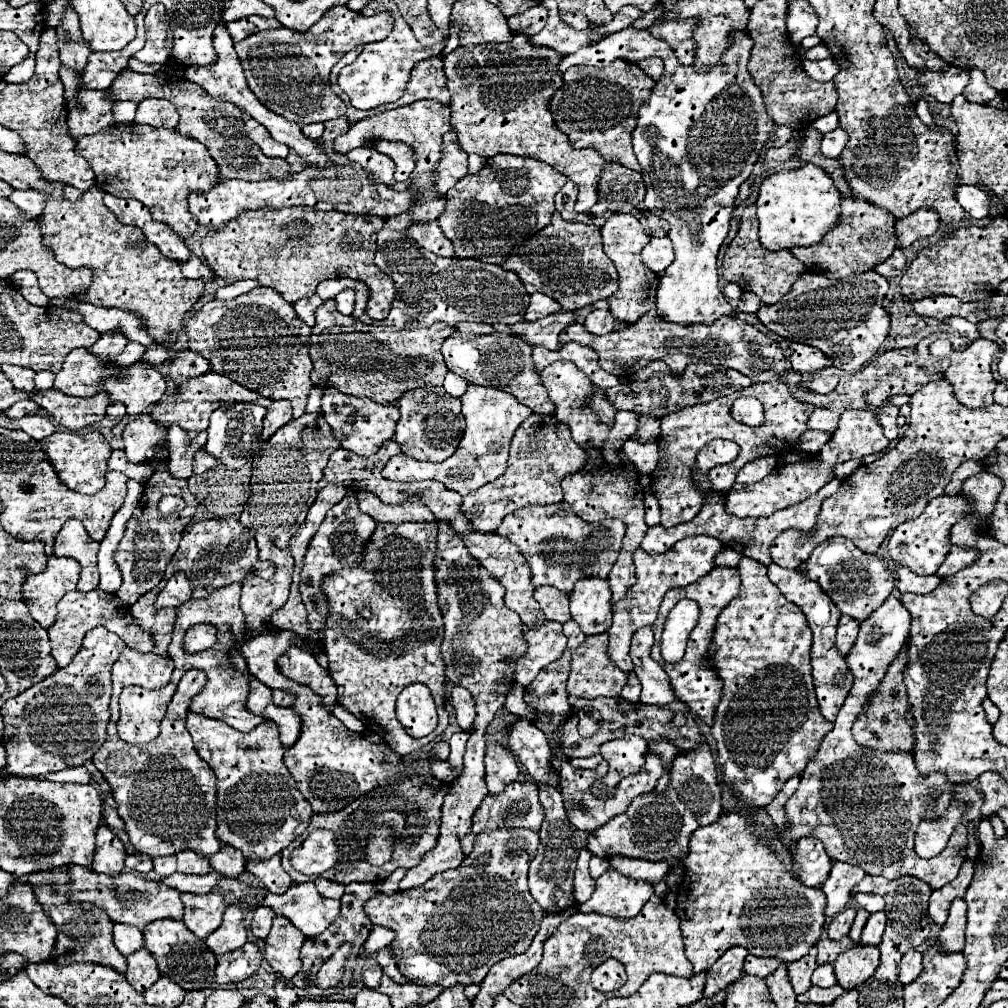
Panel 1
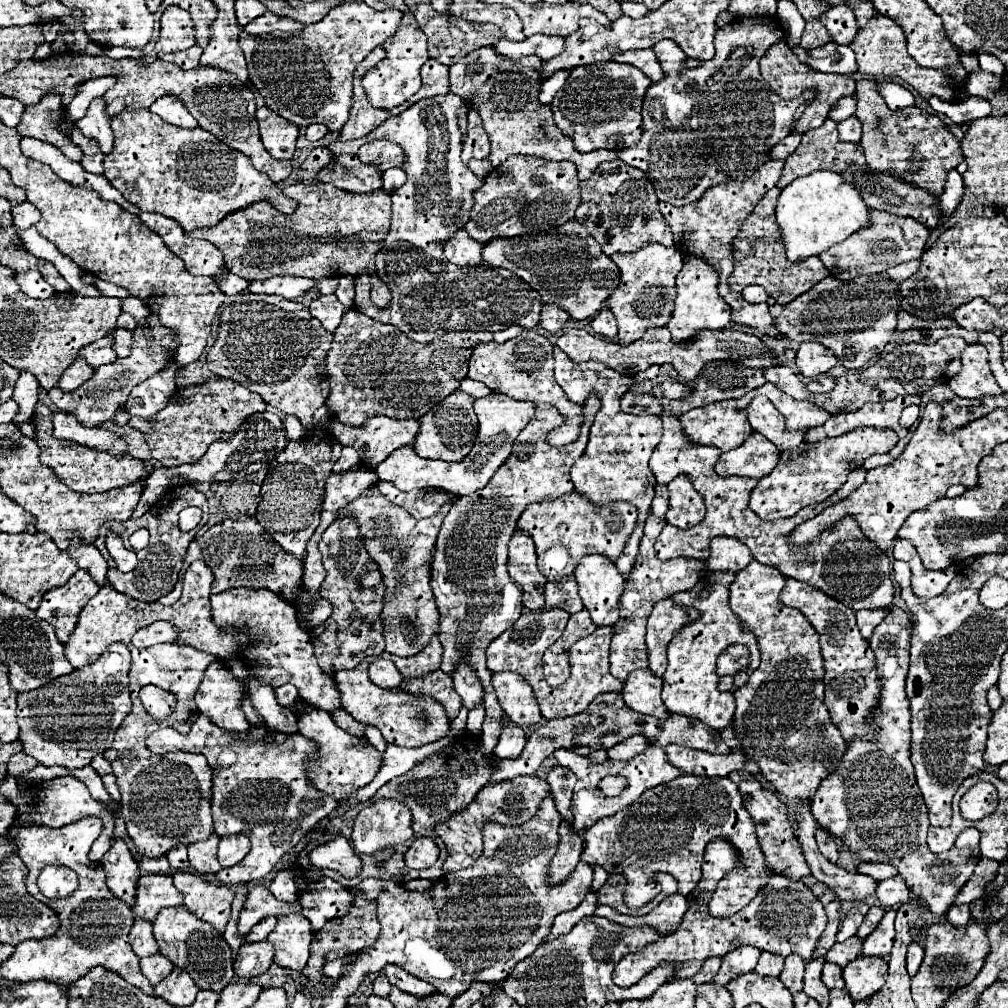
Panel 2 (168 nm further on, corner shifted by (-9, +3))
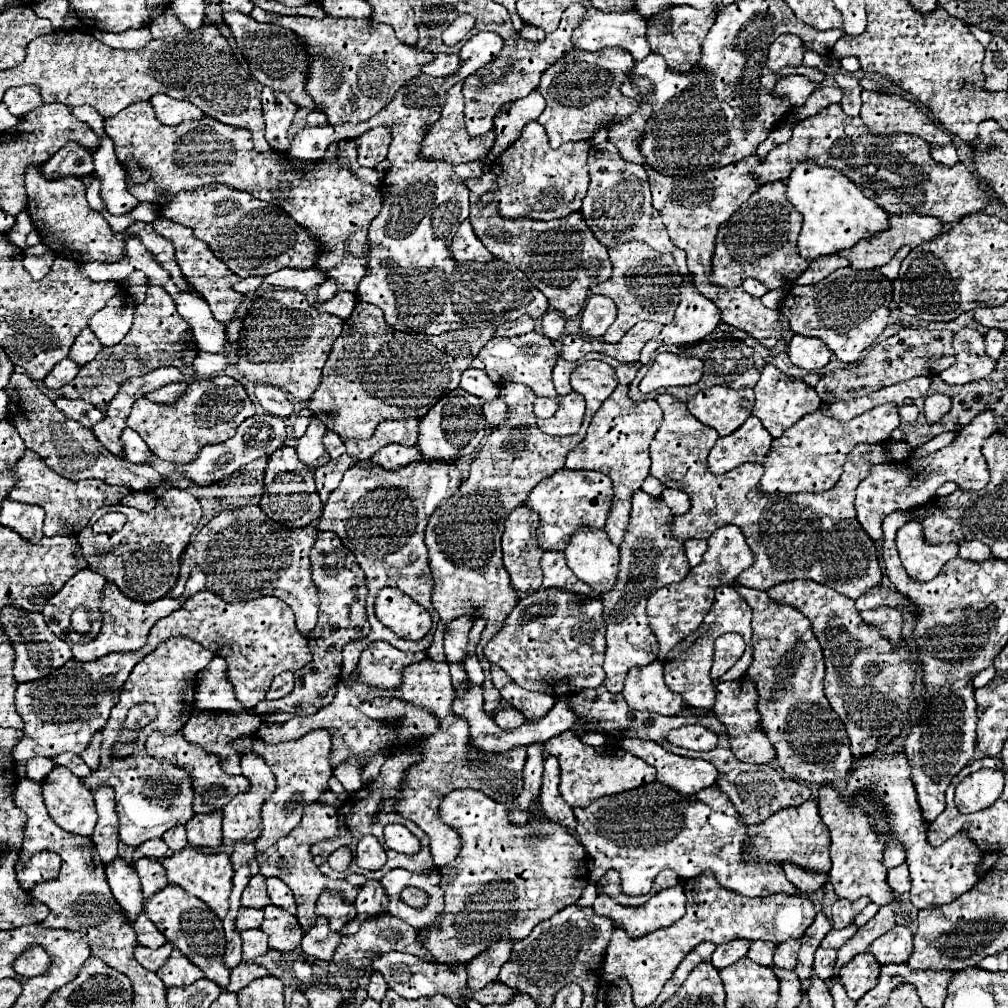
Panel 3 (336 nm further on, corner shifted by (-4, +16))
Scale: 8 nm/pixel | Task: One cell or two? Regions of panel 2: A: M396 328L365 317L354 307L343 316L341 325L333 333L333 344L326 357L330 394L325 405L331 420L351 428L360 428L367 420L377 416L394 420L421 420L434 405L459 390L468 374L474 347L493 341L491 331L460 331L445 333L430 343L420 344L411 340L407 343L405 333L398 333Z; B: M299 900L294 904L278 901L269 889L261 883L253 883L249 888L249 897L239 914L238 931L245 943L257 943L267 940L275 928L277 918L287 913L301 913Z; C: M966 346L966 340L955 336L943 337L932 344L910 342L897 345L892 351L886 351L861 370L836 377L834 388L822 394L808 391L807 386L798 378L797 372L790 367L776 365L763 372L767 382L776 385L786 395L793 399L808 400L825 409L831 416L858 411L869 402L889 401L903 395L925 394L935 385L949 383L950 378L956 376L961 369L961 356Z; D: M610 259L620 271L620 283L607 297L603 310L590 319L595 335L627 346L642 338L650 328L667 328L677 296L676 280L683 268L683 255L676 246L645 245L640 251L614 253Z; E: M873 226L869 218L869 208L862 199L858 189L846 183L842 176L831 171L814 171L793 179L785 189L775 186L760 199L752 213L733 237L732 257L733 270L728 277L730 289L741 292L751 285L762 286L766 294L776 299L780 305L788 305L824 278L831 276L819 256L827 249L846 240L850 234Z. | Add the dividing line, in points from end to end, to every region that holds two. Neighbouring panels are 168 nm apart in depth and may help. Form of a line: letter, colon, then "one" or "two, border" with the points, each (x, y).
A: one
B: two, border (276, 918), (274, 916), (262, 918), (245, 934), (245, 937)
C: one
D: two, border (604, 307), (606, 306), (609, 309), (615, 319), (618, 329), (616, 337)
E: two, border (781, 190), (774, 213), (782, 232), (785, 256), (795, 263), (809, 257), (818, 257)

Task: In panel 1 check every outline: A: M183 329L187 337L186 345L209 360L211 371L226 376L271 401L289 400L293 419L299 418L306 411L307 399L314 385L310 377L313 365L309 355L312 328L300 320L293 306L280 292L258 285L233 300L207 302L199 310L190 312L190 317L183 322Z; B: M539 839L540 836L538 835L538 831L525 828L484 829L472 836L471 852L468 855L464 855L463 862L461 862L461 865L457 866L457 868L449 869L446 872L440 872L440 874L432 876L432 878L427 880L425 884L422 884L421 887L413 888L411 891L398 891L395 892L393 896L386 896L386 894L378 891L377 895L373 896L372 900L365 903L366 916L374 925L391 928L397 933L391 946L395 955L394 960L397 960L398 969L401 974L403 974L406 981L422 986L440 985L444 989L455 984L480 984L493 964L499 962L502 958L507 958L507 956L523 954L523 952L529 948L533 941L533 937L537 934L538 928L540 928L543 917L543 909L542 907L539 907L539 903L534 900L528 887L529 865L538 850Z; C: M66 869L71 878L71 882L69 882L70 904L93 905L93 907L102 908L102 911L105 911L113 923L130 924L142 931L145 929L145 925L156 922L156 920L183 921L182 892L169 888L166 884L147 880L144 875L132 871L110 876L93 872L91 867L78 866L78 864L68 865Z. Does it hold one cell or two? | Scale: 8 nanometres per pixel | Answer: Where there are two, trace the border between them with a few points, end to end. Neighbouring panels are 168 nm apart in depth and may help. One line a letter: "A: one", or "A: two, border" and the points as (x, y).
A: one
B: one
C: one

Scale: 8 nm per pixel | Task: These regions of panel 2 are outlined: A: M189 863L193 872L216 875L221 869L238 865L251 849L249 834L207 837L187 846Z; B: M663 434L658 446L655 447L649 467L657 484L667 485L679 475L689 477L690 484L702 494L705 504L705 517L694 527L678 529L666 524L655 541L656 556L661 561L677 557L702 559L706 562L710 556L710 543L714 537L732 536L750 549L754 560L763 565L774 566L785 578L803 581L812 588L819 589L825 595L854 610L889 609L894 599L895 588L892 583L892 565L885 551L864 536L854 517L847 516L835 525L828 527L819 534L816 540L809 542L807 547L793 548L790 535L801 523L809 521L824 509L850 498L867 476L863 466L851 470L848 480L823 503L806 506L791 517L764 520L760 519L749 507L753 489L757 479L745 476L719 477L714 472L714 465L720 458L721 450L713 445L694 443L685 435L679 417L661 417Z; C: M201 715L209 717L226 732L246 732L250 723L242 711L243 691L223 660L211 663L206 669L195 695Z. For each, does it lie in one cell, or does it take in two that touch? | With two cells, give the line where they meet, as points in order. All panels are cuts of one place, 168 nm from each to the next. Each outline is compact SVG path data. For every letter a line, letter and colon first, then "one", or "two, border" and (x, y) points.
A: two, border (221, 836), (216, 848), (216, 857), (222, 867)
B: one
C: one

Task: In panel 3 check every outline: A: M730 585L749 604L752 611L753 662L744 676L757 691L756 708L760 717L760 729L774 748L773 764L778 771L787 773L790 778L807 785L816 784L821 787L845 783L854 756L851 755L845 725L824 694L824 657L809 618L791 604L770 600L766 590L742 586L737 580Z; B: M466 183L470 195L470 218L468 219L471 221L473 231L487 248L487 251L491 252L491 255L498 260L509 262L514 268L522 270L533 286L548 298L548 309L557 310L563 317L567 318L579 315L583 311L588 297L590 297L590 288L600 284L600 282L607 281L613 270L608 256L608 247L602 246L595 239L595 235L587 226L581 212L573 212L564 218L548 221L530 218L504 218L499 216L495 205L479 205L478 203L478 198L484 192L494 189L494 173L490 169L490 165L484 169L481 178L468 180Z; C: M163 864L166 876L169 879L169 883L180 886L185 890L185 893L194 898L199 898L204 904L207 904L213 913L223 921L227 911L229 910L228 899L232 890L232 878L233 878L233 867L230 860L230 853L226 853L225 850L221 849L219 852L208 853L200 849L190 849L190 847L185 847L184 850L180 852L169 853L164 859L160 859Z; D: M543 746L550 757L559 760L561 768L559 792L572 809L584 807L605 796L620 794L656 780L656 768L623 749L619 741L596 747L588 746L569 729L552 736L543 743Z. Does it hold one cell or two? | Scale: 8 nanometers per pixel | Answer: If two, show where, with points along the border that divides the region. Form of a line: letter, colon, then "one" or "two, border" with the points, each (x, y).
A: one
B: one
C: one
D: one

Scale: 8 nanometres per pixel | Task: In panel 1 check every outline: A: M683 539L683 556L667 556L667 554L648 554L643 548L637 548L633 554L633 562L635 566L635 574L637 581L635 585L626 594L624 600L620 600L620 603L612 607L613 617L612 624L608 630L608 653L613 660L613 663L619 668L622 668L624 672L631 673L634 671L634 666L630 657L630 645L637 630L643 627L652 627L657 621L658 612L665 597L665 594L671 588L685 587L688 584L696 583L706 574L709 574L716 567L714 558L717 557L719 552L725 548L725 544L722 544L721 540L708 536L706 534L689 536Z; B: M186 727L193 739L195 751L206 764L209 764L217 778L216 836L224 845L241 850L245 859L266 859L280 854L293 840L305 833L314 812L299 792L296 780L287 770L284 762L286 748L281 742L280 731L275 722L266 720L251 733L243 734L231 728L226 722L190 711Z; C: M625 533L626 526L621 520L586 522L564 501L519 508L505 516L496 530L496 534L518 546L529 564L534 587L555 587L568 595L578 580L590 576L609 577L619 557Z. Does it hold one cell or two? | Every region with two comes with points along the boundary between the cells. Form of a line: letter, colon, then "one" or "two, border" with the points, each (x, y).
A: one
B: one
C: one

